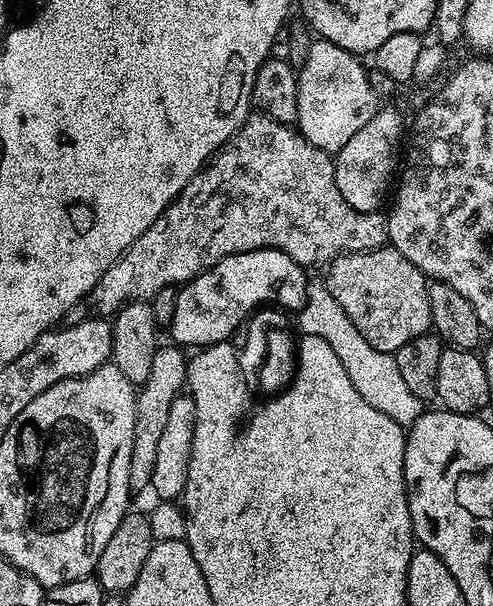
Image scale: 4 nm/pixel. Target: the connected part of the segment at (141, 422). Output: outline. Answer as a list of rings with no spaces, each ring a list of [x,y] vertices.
[[[161,344],[154,355],[154,364],[150,367],[150,376],[146,383],[139,386],[134,411],[134,451],[130,451],[129,490],[147,490],[152,483],[154,458],[158,455],[158,442],[166,428],[166,415],[170,412],[170,403],[181,396],[188,379],[188,357],[183,348],[175,344]]]

